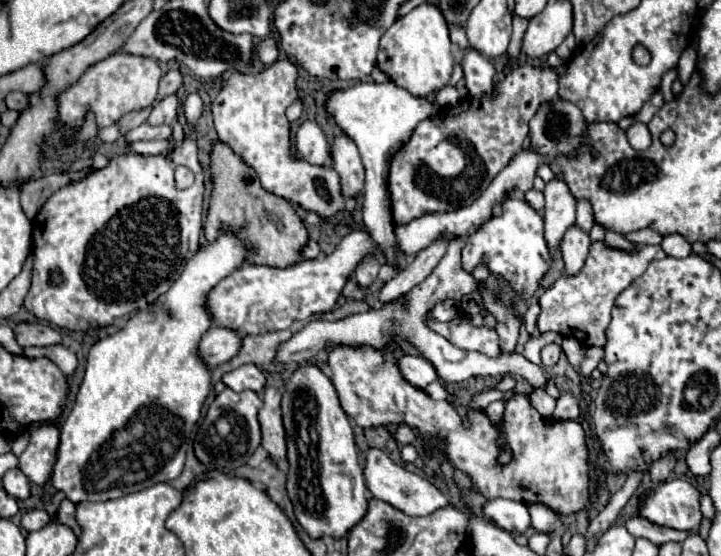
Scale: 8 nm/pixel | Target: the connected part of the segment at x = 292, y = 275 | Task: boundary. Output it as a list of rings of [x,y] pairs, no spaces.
[[[367,230],[349,232],[337,248],[323,258],[299,260],[287,268],[243,264],[231,276],[221,280],[209,294],[209,308],[213,312],[213,324],[231,328],[239,334],[265,334],[285,330],[293,320],[307,320],[313,314],[333,310],[343,286],[353,276],[357,264],[369,254],[383,254],[373,242]]]

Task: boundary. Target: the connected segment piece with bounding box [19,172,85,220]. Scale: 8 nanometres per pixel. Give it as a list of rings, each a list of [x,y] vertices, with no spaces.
[[[83,172],[71,176],[71,174],[51,174],[51,176],[43,176],[39,180],[31,180],[25,182],[19,190],[21,190],[21,206],[23,212],[29,216],[29,220],[33,220],[37,216],[37,212],[41,210],[41,206],[45,204],[45,200],[49,200],[49,196],[53,192],[57,192],[59,188],[63,188],[65,184],[69,184],[71,180],[77,180],[85,176]]]

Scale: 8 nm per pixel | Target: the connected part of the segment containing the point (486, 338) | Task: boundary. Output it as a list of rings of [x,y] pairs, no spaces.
[[[459,314],[449,322],[433,322],[429,320],[429,326],[445,336],[453,346],[463,350],[477,350],[485,356],[499,356],[499,336],[496,330],[489,326],[473,326],[467,314]]]

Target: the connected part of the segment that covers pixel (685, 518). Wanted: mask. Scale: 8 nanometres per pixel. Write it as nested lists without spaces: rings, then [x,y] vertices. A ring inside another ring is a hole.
[[[667,480],[647,492],[639,514],[673,530],[699,532],[703,520],[701,492],[687,480]]]

